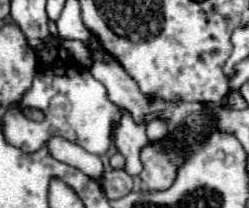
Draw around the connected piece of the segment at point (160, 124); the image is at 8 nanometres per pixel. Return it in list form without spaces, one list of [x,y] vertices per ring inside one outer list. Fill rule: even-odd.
[[[154,118],[154,120],[148,124],[148,138],[150,138],[152,142],[166,138],[166,134],[168,134],[168,120],[164,120],[164,118]]]

